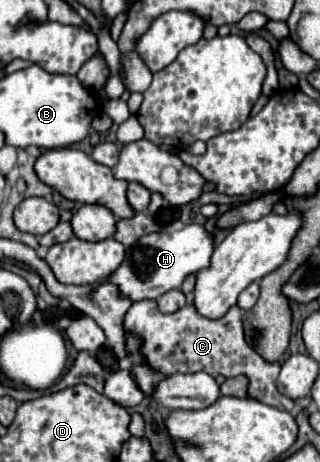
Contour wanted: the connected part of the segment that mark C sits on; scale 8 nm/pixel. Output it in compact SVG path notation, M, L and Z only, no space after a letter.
M136 301L124 315L124 331L142 341L140 351L148 365L158 373L172 375L204 371L210 377L246 375L252 383L252 399L258 399L282 411L294 411L294 401L282 395L276 387L280 365L266 363L244 341L240 307L232 307L222 319L202 319L202 315L198 315L192 305L186 305L180 311L166 315L158 311L156 301Z

